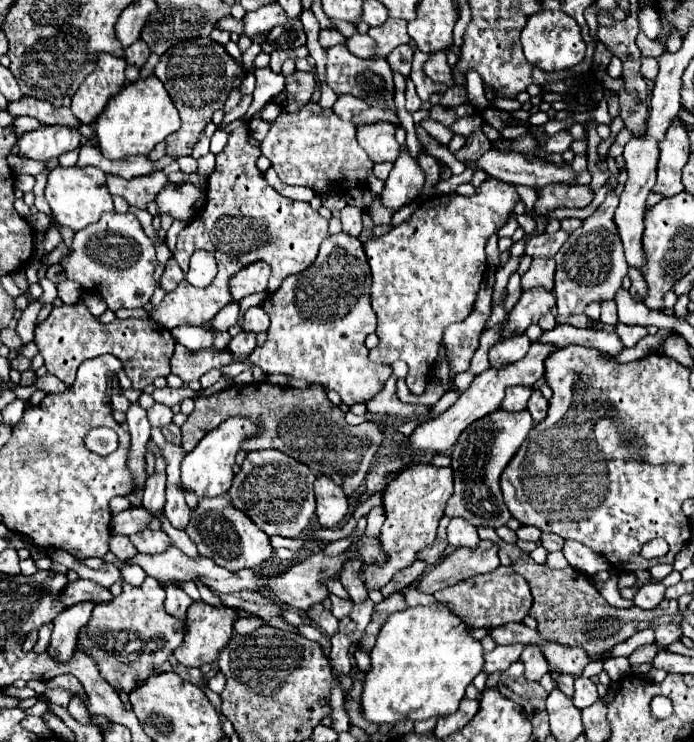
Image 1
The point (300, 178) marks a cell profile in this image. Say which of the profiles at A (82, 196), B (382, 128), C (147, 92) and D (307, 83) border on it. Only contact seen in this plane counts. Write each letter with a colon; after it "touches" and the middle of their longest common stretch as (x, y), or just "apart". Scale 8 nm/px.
A: apart
B: touches (362, 146)
C: apart
D: touches (298, 108)

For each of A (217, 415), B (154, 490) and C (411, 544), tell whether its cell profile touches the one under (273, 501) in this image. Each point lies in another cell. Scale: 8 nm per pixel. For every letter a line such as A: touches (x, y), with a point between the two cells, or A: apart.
A: touches (297, 460)
B: apart
C: apart

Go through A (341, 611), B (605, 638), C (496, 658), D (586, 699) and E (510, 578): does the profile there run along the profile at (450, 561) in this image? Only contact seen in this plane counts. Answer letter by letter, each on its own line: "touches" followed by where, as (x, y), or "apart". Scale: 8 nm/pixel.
A: apart
B: touches (498, 554)
C: apart
D: apart
E: touches (464, 579)

